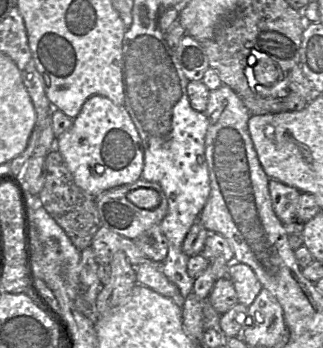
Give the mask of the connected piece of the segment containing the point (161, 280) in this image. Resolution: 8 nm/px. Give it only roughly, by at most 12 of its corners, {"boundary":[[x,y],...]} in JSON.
{"boundary":[[147,259],[136,266],[138,284],[171,298],[185,298],[164,275],[160,263]]}

